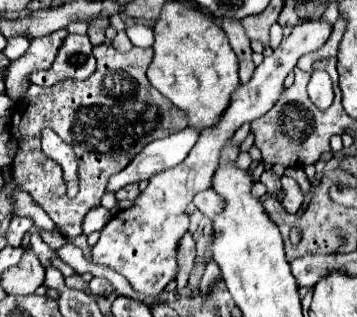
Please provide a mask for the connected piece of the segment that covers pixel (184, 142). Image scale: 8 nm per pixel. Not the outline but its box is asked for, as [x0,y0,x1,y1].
[107,126,199,192]

